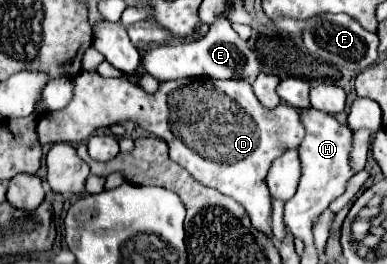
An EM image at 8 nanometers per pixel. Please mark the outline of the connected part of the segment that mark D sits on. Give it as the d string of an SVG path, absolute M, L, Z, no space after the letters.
M81 71L76 76L74 85L74 99L60 111L44 113L38 119L36 135L42 145L46 143L82 143L90 139L98 129L110 127L114 123L132 121L144 131L164 139L170 147L170 159L174 163L180 163L196 181L200 181L206 187L214 187L224 195L234 197L252 219L252 225L272 237L270 229L270 191L266 187L266 173L270 169L270 163L284 153L286 149L298 147L304 137L304 125L300 125L298 111L290 105L278 105L276 109L266 109L260 105L256 95L252 93L252 87L248 81L240 79L210 79L210 77L188 77L178 81L160 83L156 93L146 93L144 89L138 89L138 85L131 83L126 77L104 78L98 73Z

